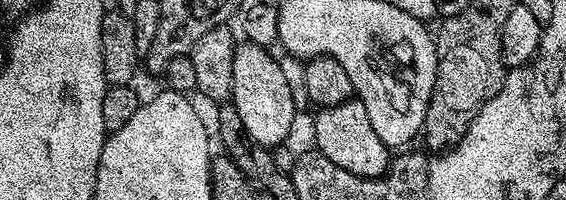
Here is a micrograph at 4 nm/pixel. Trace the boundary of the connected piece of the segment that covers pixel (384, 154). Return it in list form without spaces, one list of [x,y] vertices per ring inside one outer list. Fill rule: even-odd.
[[[358,99],[344,101],[334,109],[319,109],[315,117],[314,148],[329,163],[337,163],[341,171],[349,171],[358,177],[381,177],[386,173],[393,160],[392,150],[381,143],[377,131],[373,131],[373,123],[369,123],[369,114]]]

